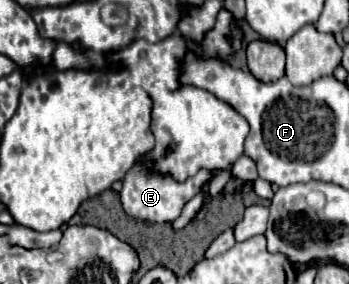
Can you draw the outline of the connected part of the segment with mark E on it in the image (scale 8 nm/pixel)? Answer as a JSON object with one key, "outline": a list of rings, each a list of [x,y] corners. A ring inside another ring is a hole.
{"outline":[[[136,164],[136,168],[132,168],[124,176],[124,186],[122,186],[120,198],[122,198],[122,206],[124,206],[126,214],[140,218],[140,220],[152,220],[152,222],[164,224],[164,222],[174,222],[180,216],[184,204],[194,194],[198,194],[210,180],[212,180],[212,172],[207,169],[200,170],[196,176],[188,178],[186,182],[176,182],[172,178],[152,174],[146,164]]]}

